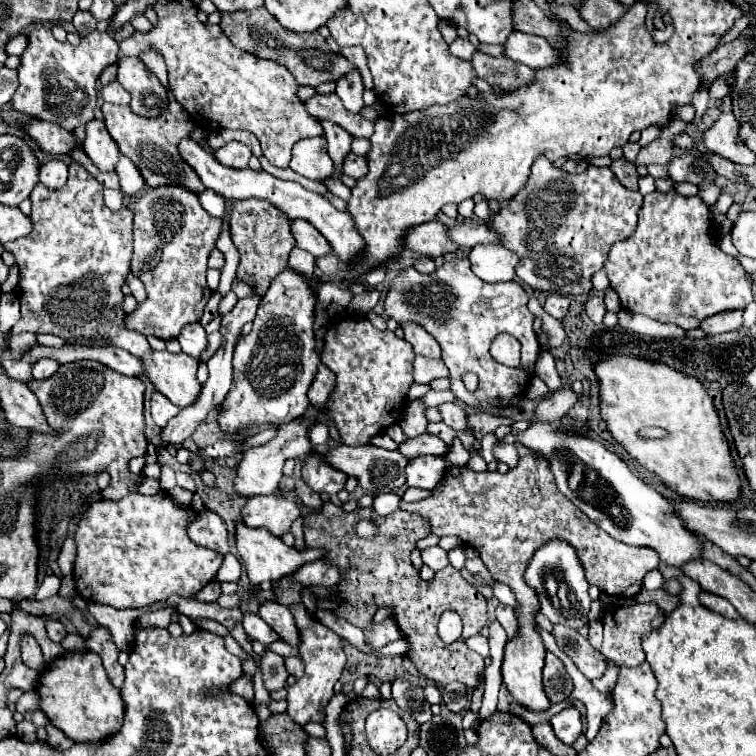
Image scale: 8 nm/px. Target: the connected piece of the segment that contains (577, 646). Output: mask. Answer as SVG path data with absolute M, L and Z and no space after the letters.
M553 625L553 637L561 651L577 665L577 669L587 677L587 679L597 679L605 673L607 663L605 657L589 645L589 641L575 629L563 627L563 625Z

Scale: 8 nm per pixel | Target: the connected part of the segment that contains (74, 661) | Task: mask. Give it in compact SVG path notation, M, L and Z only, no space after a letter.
M65 651L55 657L45 673L39 675L35 691L39 695L39 709L45 717L75 743L101 741L121 729L123 699L119 689L109 683L101 659L93 651Z

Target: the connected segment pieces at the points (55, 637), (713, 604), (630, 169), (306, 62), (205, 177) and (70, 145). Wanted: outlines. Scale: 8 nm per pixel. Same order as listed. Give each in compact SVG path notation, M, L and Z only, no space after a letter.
M47 619L47 635L49 635L51 641L59 643L59 641L67 635L67 631L65 631L65 627L63 627L59 621L55 621L55 619Z
M703 591L703 593L699 595L699 603L701 603L703 607L707 607L707 609L711 609L711 611L723 615L723 617L727 617L727 619L739 619L739 613L735 611L735 607L733 607L727 599L723 599L723 597L719 597L719 595L705 593L705 591Z
M617 159L609 165L609 169L615 173L615 177L623 183L623 187L635 191L637 189L637 181L639 181L639 175L637 175L637 169L633 163L625 161L625 159Z
M253 9L253 11L235 11L235 13L221 13L219 27L223 33L231 39L231 43L251 55L257 55L261 59L275 61L291 71L295 81L299 85L311 85L317 87L325 81L337 81L341 75L351 71L355 65L351 65L343 55L339 53L321 53L321 35L319 33L293 33L281 27L281 23L265 9Z
M181 139L177 143L179 155L183 157L183 161L187 161L189 167L195 169L195 173L199 175L201 183L207 189L217 191L219 195L227 197L227 199L249 199L249 197L257 197L257 199L267 199L269 203L273 203L275 207L279 207L281 211L285 211L291 219L305 219L309 221L313 227L317 227L317 231L331 243L333 251L337 253L337 257L341 259L341 263L345 267L351 267L351 263L355 263L355 259L359 259L359 253L363 249L363 237L355 231L355 223L351 219L349 213L341 213L337 211L325 197L307 191L305 187L301 187L295 181L281 181L273 175L269 175L267 171L253 171L253 169L231 169L231 167L223 167L213 153L209 153L207 149L203 149L197 141L193 139Z
M31 119L23 125L23 131L41 147L41 151L49 155L65 155L75 149L75 137L71 131L57 127L55 123L43 123L39 119Z

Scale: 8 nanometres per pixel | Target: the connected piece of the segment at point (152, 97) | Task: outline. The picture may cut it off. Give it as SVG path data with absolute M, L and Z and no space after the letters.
M139 57L117 59L117 81L131 95L131 109L143 117L159 117L169 99L165 87Z

